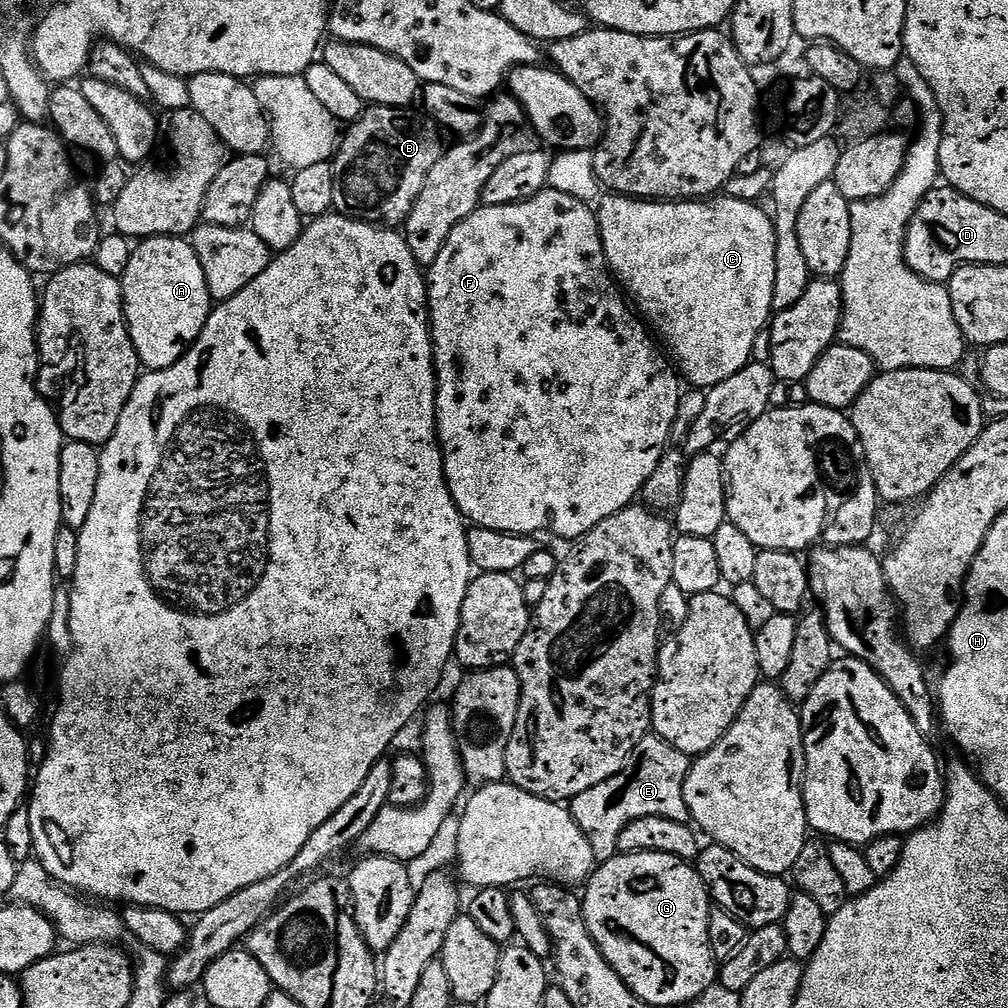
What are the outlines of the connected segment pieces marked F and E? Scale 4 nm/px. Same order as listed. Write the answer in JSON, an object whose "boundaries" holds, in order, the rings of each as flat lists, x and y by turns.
{"boundaries":[[[551,190,540,191,536,196,532,196,528,200,518,201,516,204,481,206,477,208,474,214,470,214,470,218,466,218,462,222,458,222,458,226,454,226,454,230,450,232,450,238,446,238,446,246,442,246,438,258,427,269,428,319,432,329,432,360,436,363,436,435,440,442,440,451,444,454,444,473,446,474,450,494,454,498,460,513,471,521,475,527,509,532,515,536,535,537,536,532,549,532,550,535,561,536,564,540,577,539,576,541,579,541,587,536,589,532,593,532,603,520,610,518,616,512,622,511,623,508,629,507,641,495,641,488,654,474,655,468,669,447,668,439,672,436,672,427,676,424,676,415,680,412,681,377,678,375,673,361,663,351,660,353,656,349,657,341,650,335,645,321,633,311,625,293,618,287,617,281,614,279,614,273,608,267,608,259,602,246,600,221,597,213,593,209,591,212,588,208,591,207,583,200,574,198,570,194,562,194]],[[649,734,642,738,621,772,606,778,606,782,598,782,598,786,590,786,590,790,582,790,570,801,574,822,586,834,597,861,612,860,618,855,616,843,622,830,638,818,661,816,683,824,691,821,684,793,689,767,690,757,686,753,670,746,662,737]]]}

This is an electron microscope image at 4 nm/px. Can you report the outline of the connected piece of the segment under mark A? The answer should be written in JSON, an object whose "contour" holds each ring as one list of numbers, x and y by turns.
{"contour":[[149,236,133,247,130,266,126,266,122,277,122,294,124,317,134,342,134,350,141,365,148,370,169,368,182,359,192,343,199,338,214,307,212,295,206,286,206,274,202,274,202,262,198,262,198,254,191,243,179,236]]}

